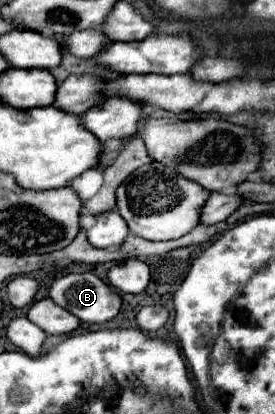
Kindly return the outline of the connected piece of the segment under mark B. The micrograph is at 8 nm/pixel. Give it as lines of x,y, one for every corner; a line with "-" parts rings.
84,272
84,274
66,274
62,278
56,278
48,290
48,296
62,306
64,310
68,310
70,314
74,314
76,318
80,318
82,322
88,324
104,324
108,320
112,320
122,306
120,294
108,286
106,282
102,282
98,276
94,276
92,272

